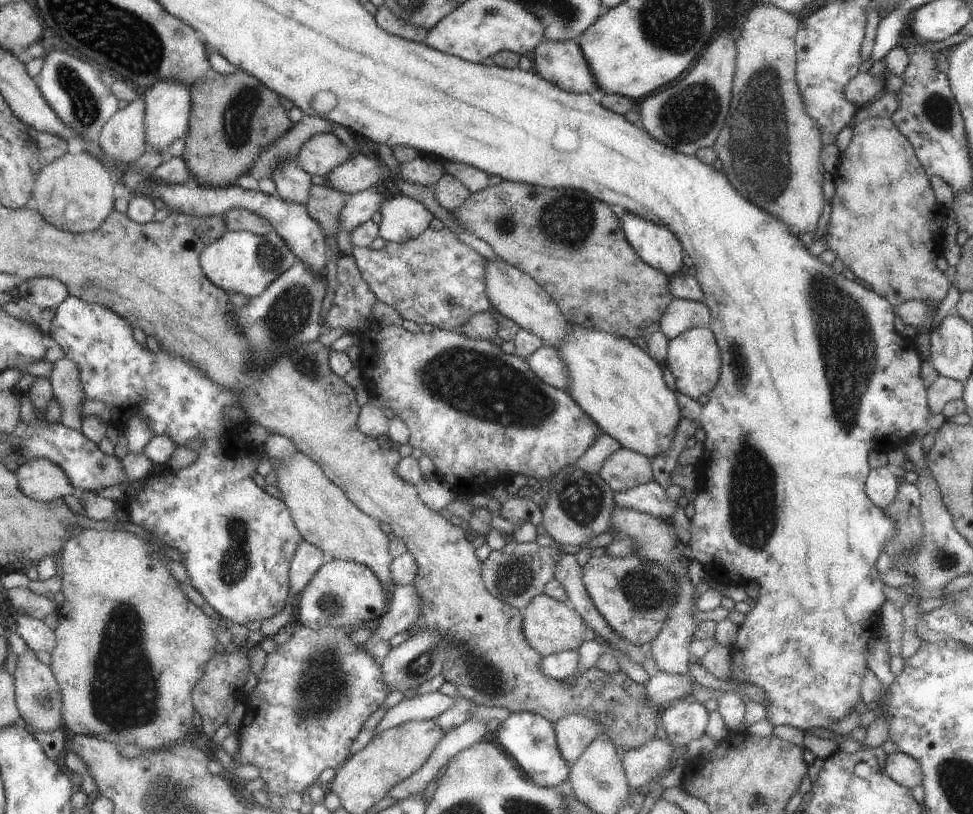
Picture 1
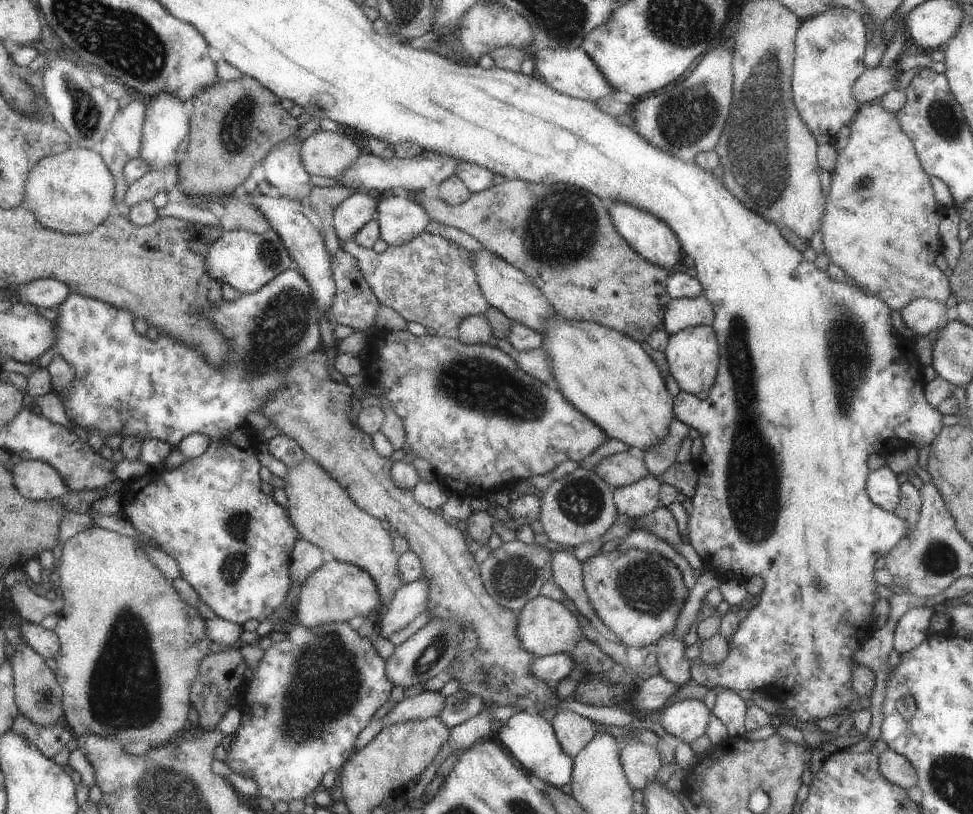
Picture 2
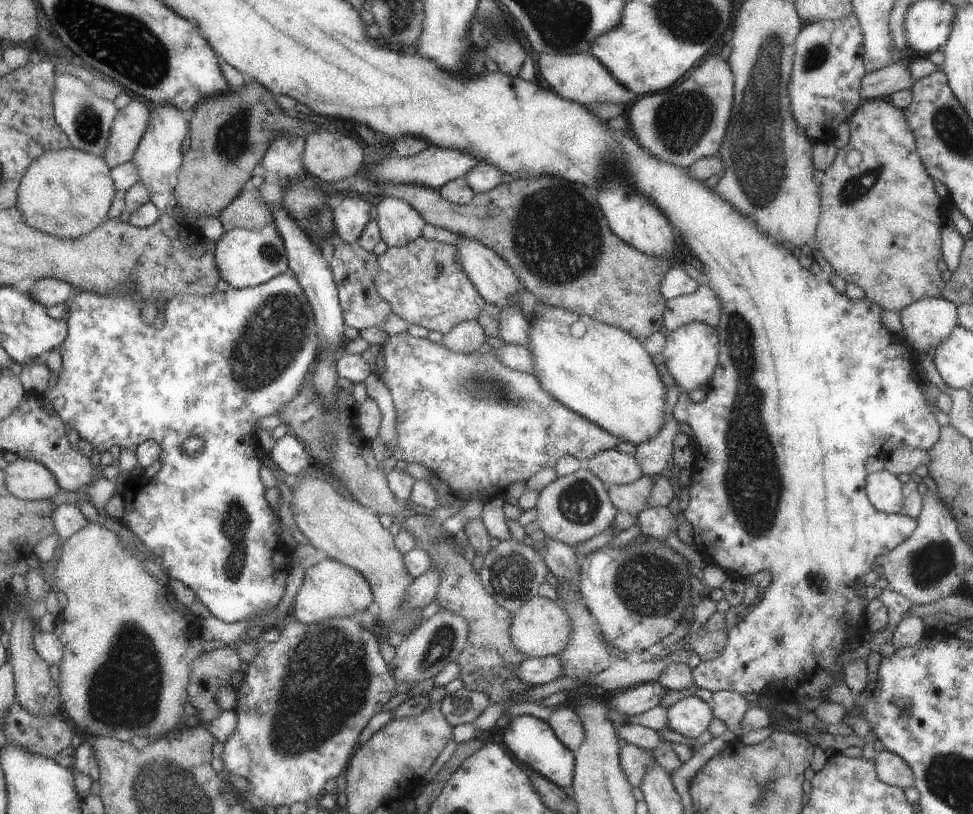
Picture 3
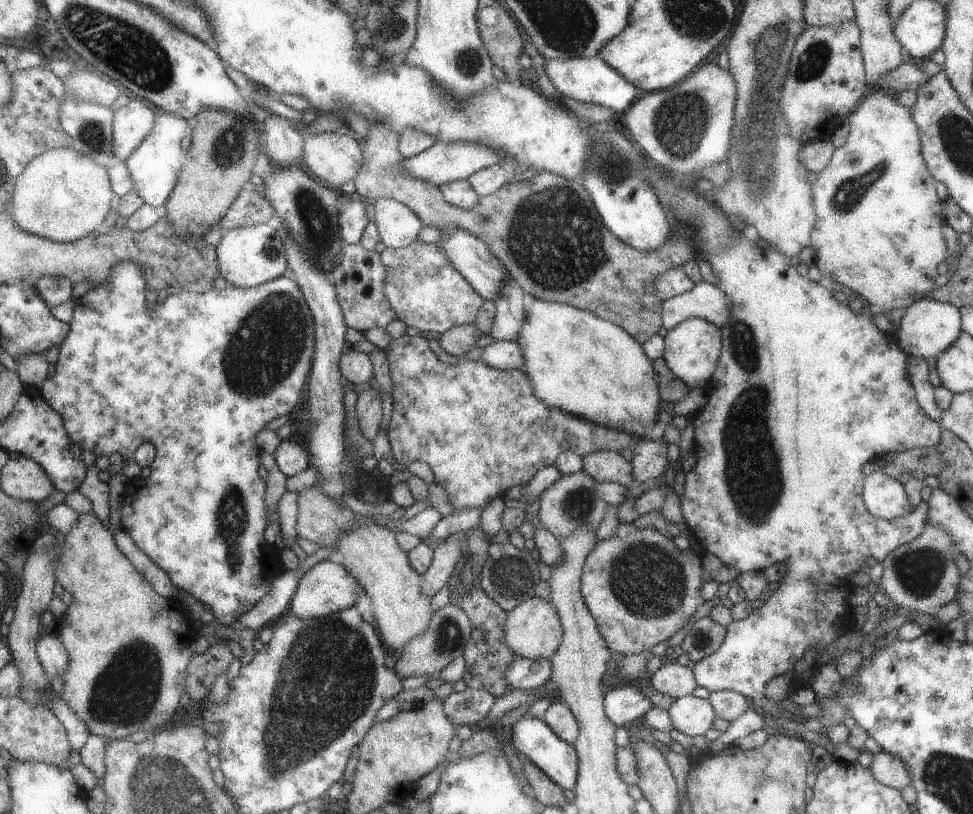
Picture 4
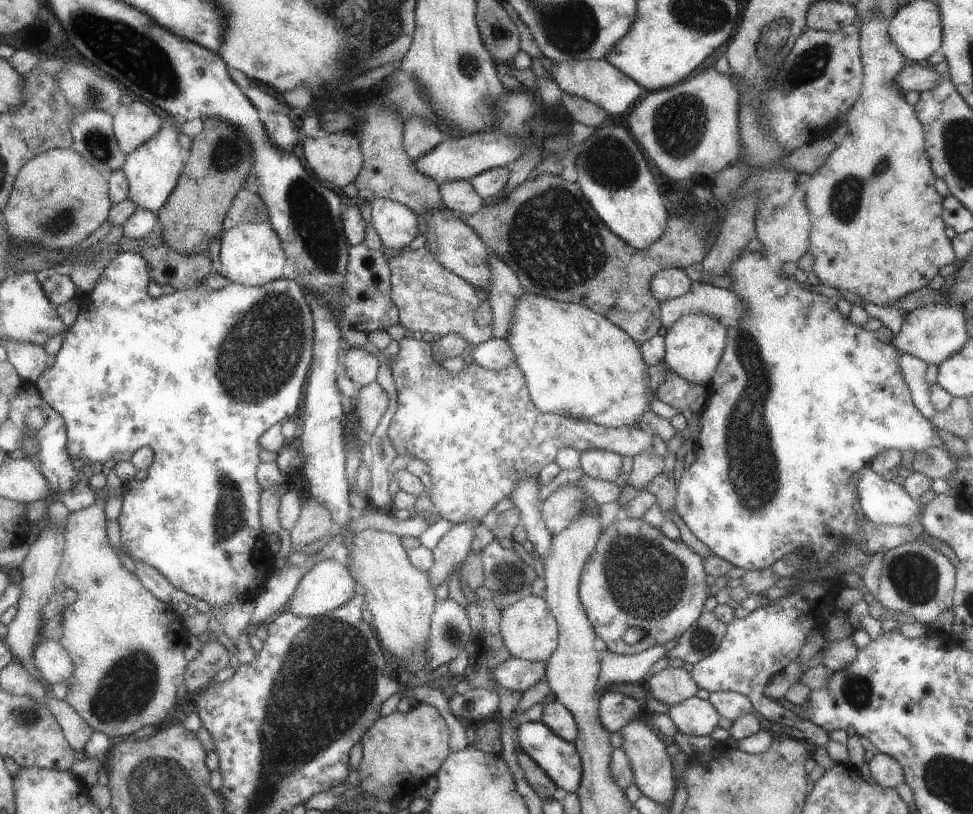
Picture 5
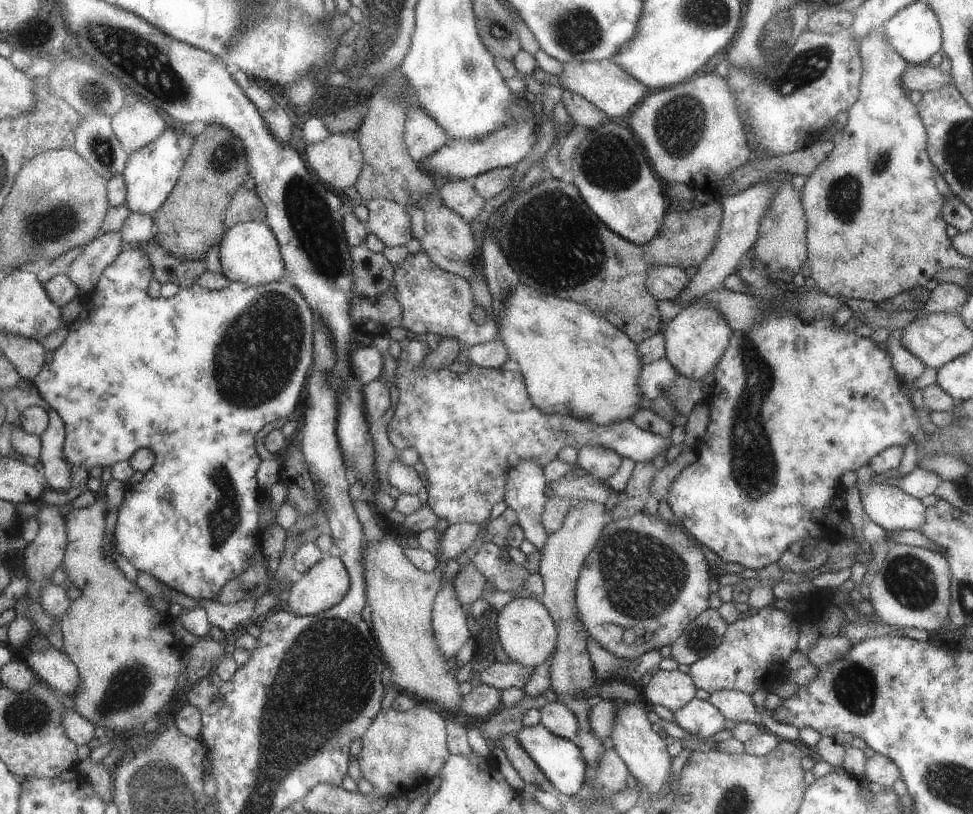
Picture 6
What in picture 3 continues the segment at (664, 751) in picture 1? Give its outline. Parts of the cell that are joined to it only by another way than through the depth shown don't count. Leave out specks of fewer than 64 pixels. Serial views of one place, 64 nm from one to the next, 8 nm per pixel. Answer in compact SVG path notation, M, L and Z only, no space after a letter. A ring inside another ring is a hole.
M626 743L619 749L618 762L629 786L637 788L647 768L654 764L654 758L650 750Z

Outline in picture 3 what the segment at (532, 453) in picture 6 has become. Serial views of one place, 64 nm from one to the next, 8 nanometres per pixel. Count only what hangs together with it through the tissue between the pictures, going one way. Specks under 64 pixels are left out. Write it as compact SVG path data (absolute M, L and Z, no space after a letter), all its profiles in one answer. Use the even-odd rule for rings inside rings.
M408 332L389 336L389 340L383 344L381 351L384 357L384 371L381 374L380 380L389 389L396 411L398 443L394 451L394 458L396 460L405 460L407 463L415 462L415 464L417 464L417 462L421 462L421 464L427 466L435 476L447 484L454 497L465 500L465 503L468 500L469 502L479 502L479 500L491 498L491 496L495 496L499 490L503 490L507 484L525 482L529 480L533 474L537 474L541 468L553 468L560 456L572 456L582 461L593 456L595 453L613 449L613 446L620 442L620 438L611 436L609 432L601 430L599 426L589 422L589 420L583 418L583 416L575 414L575 412L569 410L569 408L565 408L563 404L559 404L557 400L553 400L549 394L545 394L545 392L539 388L539 382L537 382L537 378L534 378L534 375L515 371L509 368L509 366L501 364L501 362L499 362L493 354L489 354L489 352L483 354L478 350L473 350L472 352L453 352L453 350L449 350L447 346L443 346L442 343L431 342L427 337L413 337Z

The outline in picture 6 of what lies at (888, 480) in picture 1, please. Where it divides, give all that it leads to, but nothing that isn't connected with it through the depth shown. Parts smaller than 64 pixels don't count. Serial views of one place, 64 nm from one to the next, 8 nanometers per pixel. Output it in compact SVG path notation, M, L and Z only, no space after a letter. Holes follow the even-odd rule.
M863 464L857 470L856 485L861 499L863 512L871 522L880 526L884 531L892 530L919 530L923 524L923 516L925 516L925 506L912 496L907 496L905 492L901 492L898 486L872 483L871 478L874 476L868 465Z

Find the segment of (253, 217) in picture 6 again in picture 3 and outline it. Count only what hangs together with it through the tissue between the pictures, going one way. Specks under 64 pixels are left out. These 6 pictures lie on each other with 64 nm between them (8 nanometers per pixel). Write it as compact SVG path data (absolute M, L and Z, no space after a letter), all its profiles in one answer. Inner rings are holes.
M244 189L220 214L226 232L234 228L261 230L273 223L273 210L261 192Z

